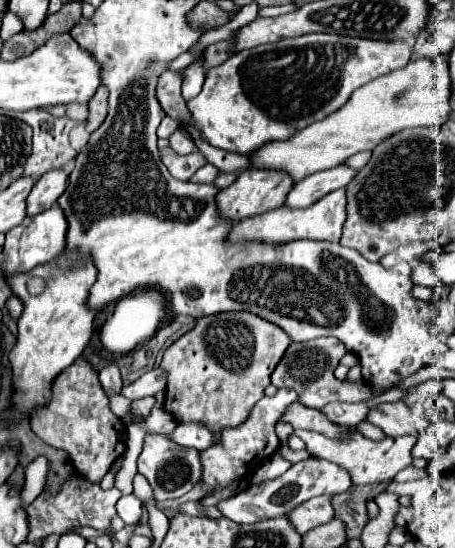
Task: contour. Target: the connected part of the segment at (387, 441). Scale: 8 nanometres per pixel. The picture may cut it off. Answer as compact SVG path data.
M352 426L352 432L346 438L328 438L320 432L312 430L294 430L304 442L310 456L328 456L328 460L336 462L338 466L346 468L352 476L354 484L376 484L384 480L392 480L400 470L408 468L412 464L412 448L416 444L416 436L405 435L398 437L386 437L380 442L370 440L358 432L358 428Z

